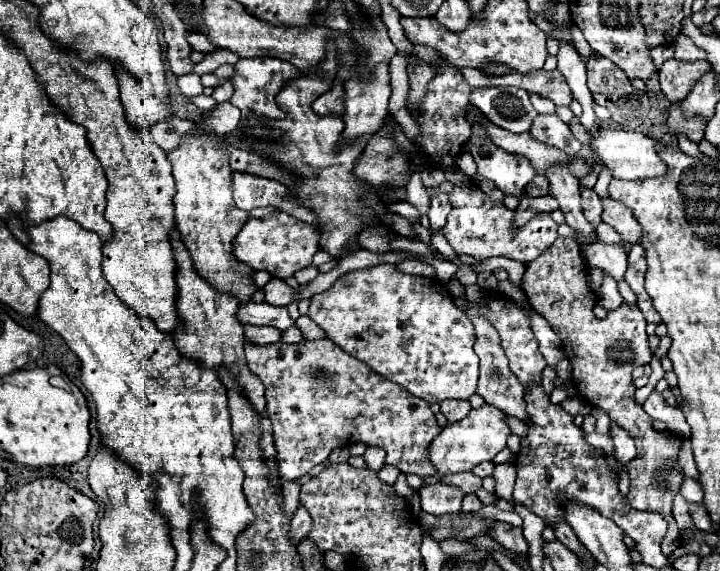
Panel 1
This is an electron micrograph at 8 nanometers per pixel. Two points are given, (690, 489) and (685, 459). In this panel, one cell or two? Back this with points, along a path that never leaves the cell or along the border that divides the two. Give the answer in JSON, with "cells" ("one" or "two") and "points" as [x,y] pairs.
{"cells":"two","points":[[684,476],[689,476],[690,478],[699,481]]}

